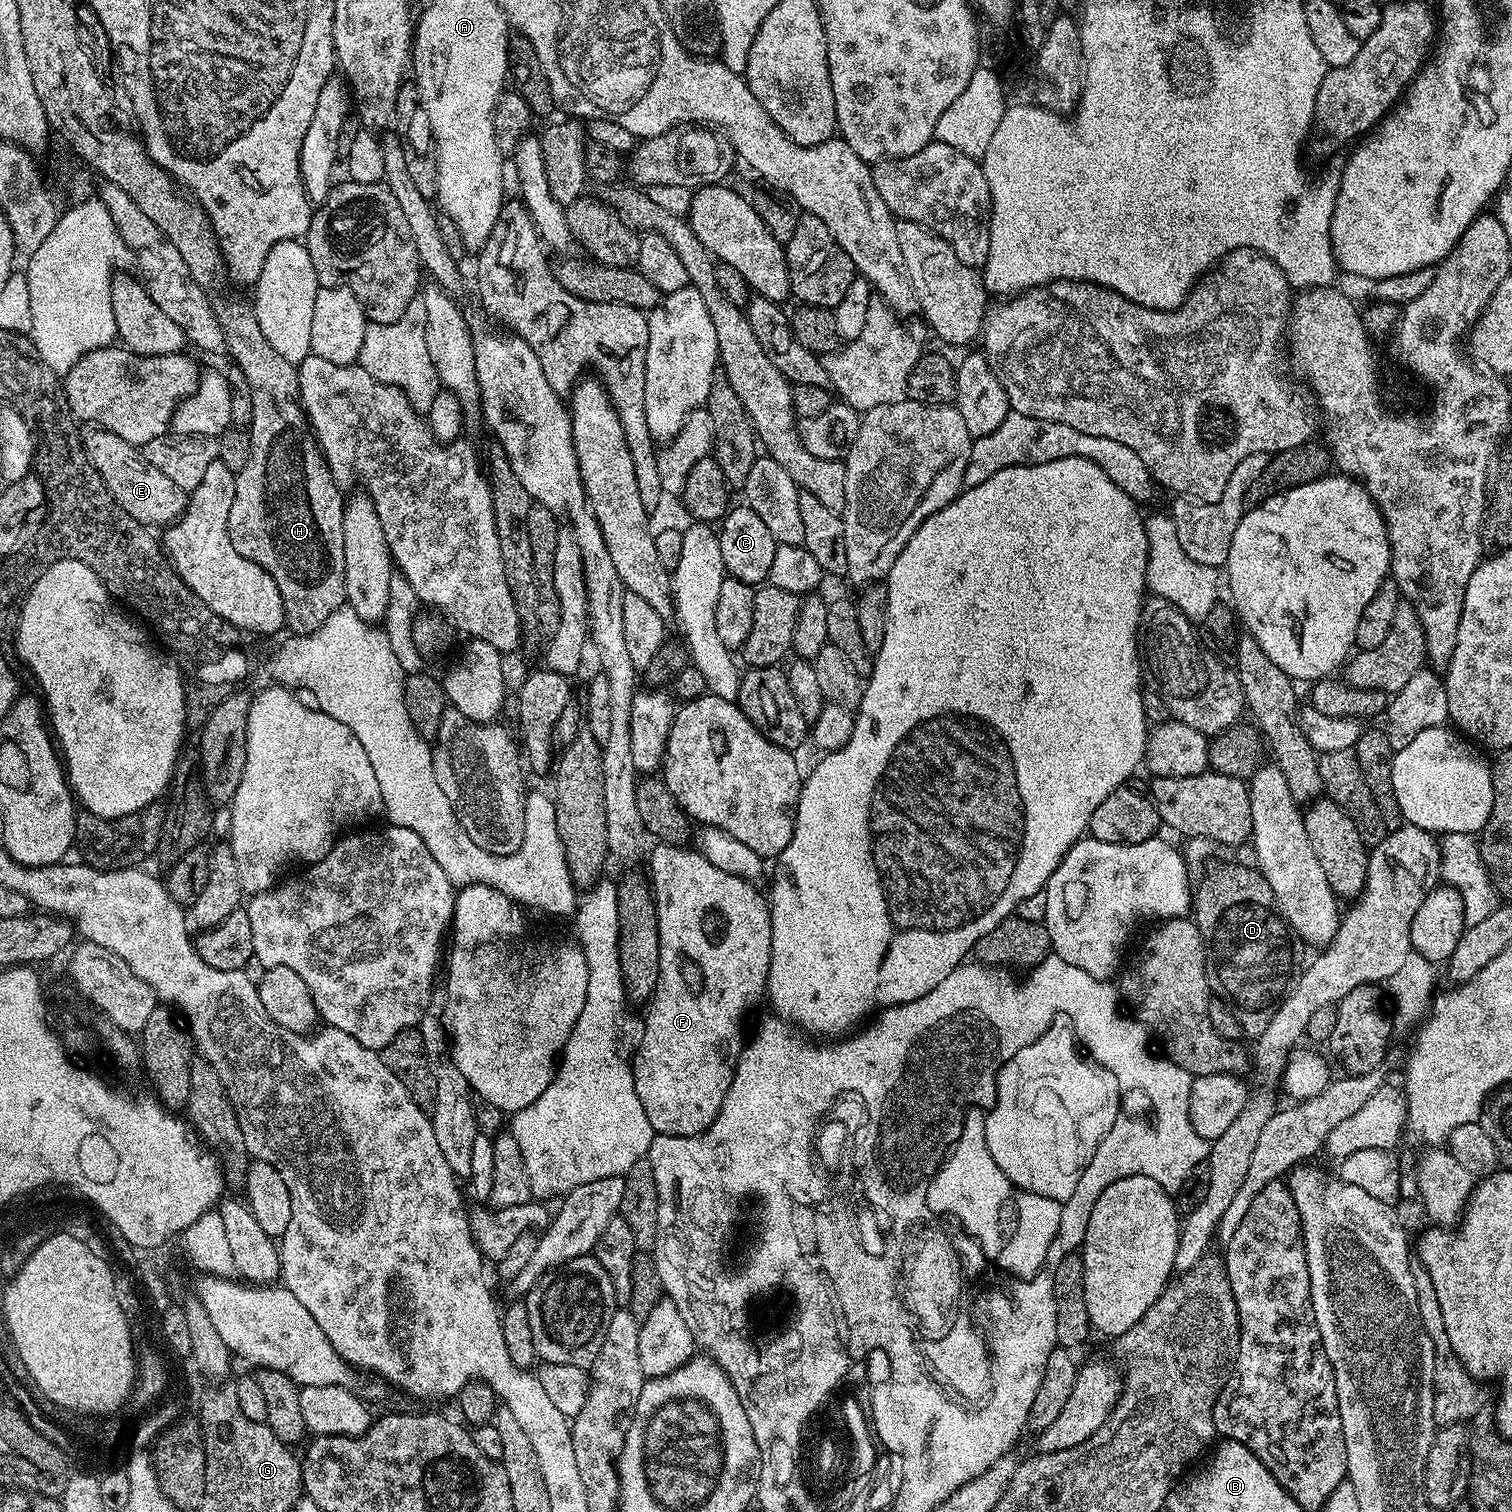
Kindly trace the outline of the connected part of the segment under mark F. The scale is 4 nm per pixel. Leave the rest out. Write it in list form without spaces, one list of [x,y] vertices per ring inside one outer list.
[[[663,842],[655,845],[657,848],[648,856],[648,876],[652,897],[656,905],[656,925],[660,939],[660,973],[656,988],[652,991],[652,998],[647,1005],[648,1017],[644,1020],[644,1033],[640,1036],[640,1045],[636,1048],[636,1056],[631,1057],[632,1077],[634,1090],[638,1090],[638,1102],[642,1102],[642,1110],[646,1110],[646,1118],[650,1118],[653,1133],[665,1136],[697,1136],[705,1132],[720,1113],[722,1102],[730,1090],[732,1075],[736,1069],[736,1061],[742,1051],[740,1031],[744,1028],[744,1015],[751,1004],[756,1004],[765,995],[768,986],[768,971],[772,957],[772,914],[767,899],[760,897],[760,892],[755,883],[746,881],[742,877],[728,874],[718,870],[714,862],[706,862],[702,853],[688,846],[677,846]]]

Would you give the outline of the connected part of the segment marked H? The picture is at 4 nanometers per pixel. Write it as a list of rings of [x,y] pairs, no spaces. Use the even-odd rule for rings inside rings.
[[[217,299],[214,305],[218,322],[221,323],[222,332],[225,334],[227,355],[229,357],[232,356],[231,363],[235,367],[240,368],[242,374],[246,374],[246,382],[250,382],[250,399],[254,401],[254,414],[252,415],[252,426],[250,429],[250,435],[252,437],[252,441],[250,442],[250,458],[246,461],[246,466],[242,466],[242,470],[236,473],[234,506],[230,506],[230,514],[228,515],[230,542],[234,542],[234,550],[238,550],[238,554],[242,554],[242,558],[246,558],[250,562],[262,566],[262,570],[266,570],[274,578],[274,582],[278,586],[278,594],[282,594],[284,623],[287,631],[292,634],[313,632],[314,630],[318,630],[318,626],[322,626],[322,622],[326,622],[326,618],[330,618],[330,614],[334,614],[339,608],[345,607],[346,604],[344,599],[346,546],[344,545],[344,535],[342,534],[342,518],[344,517],[346,500],[343,495],[340,497],[340,492],[342,492],[341,485],[333,480],[332,471],[328,469],[328,463],[321,456],[320,448],[316,445],[315,439],[308,427],[304,407],[300,405],[298,374],[296,373],[297,365],[290,363],[286,358],[282,358],[282,354],[278,354],[278,350],[274,350],[274,346],[270,346],[270,342],[266,342],[266,334],[262,334],[262,326],[258,326],[256,314],[251,303],[239,304],[236,300],[219,301]]]

